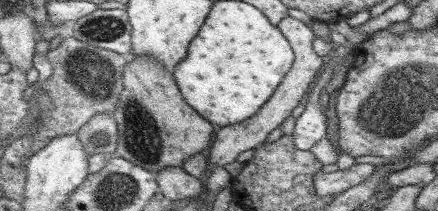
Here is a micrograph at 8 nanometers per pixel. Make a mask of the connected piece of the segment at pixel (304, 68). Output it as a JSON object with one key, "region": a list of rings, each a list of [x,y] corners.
{"region":[[[284,17],[277,25],[281,29],[281,33],[285,33],[285,37],[289,37],[289,41],[293,41],[293,53],[297,53],[297,65],[293,65],[293,69],[289,69],[289,77],[285,77],[285,85],[281,85],[281,89],[277,89],[277,93],[273,93],[273,101],[265,103],[265,109],[261,109],[261,113],[257,113],[257,117],[249,117],[249,121],[241,123],[241,125],[231,125],[231,127],[223,127],[217,131],[212,147],[208,148],[207,169],[203,171],[203,175],[199,178],[205,182],[205,179],[210,175],[215,166],[223,167],[231,161],[235,161],[235,157],[241,151],[254,149],[259,144],[263,144],[265,137],[276,127],[289,117],[289,113],[293,107],[301,101],[303,93],[313,84],[313,79],[317,75],[317,71],[321,69],[321,57],[316,55],[311,49],[311,41],[313,41],[313,31],[303,24],[301,21],[289,17]]]}

